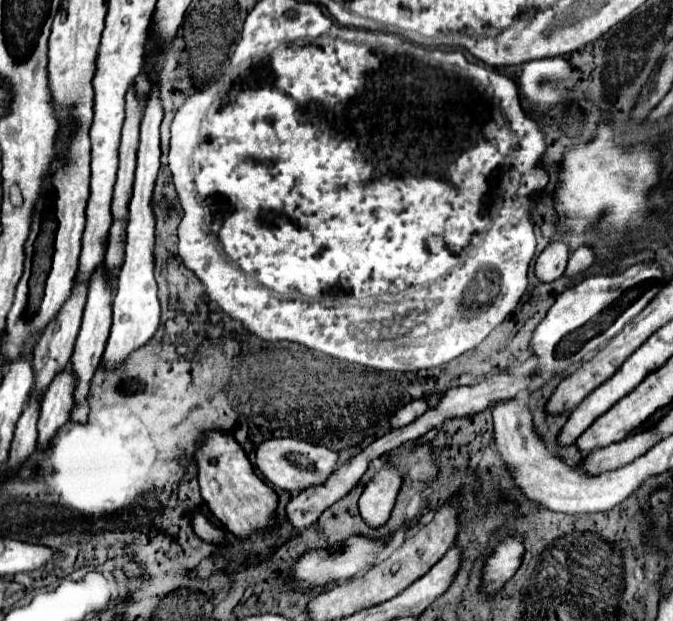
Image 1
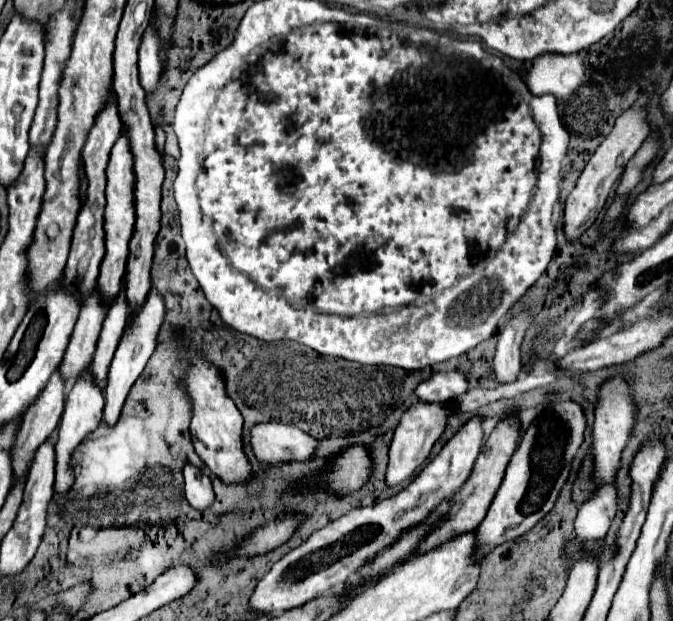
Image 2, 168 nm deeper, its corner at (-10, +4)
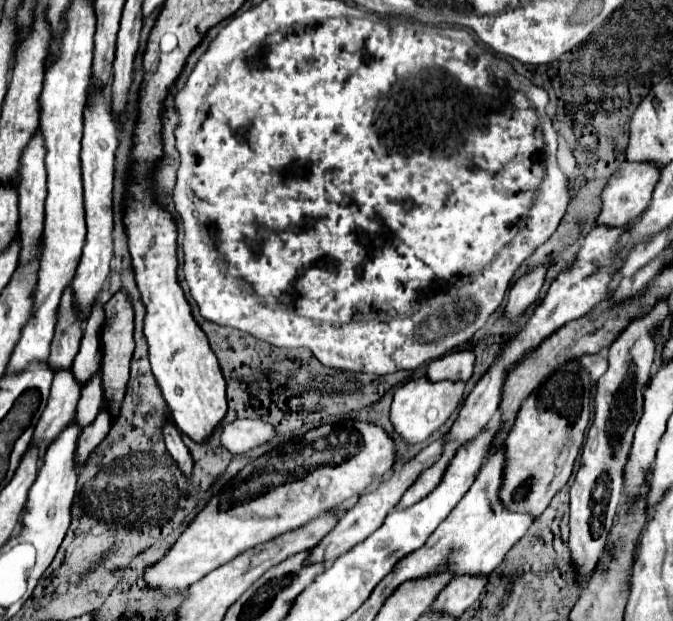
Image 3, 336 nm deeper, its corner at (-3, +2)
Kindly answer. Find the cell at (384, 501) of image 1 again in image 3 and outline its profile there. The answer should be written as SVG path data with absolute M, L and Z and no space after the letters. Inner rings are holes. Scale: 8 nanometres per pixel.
M412 379L398 387L394 393L392 409L390 409L390 421L394 425L394 431L408 443L418 445L424 439L428 439L438 427L446 423L446 419L454 413L462 399L464 383L452 383L452 381L440 381L440 383L428 383L428 379Z

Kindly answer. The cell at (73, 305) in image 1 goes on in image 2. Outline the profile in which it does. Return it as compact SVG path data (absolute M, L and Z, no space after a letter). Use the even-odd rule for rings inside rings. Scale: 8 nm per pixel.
M55 371L47 383L47 387L43 389L43 393L39 395L39 399L35 401L35 405L31 405L31 409L25 413L21 427L17 429L15 435L15 443L11 449L11 465L13 465L13 481L25 481L27 473L33 465L33 457L35 457L35 449L39 449L39 445L43 445L43 441L47 441L47 437L55 435L61 413L63 413L63 403L65 403L65 381L61 379L59 371ZM27 461L31 461L31 465L27 467Z

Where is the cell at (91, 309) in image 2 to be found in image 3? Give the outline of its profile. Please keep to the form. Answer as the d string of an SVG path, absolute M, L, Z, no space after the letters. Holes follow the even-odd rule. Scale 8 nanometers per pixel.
M68 369L56 371L50 397L48 397L48 405L44 409L44 415L40 417L40 423L36 425L34 439L32 439L32 443L40 449L42 455L46 447L52 443L52 439L74 417L78 399L80 399L80 383L76 381L74 373Z

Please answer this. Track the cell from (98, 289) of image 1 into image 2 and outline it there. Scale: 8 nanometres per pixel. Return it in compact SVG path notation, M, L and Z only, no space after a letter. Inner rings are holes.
M85 371L83 377L73 385L73 389L67 395L65 411L63 411L63 417L59 423L59 433L57 433L57 443L55 443L55 485L53 485L55 493L63 495L73 487L75 475L73 475L73 467L71 467L71 455L81 445L81 441L99 427L99 423L103 419L103 405L105 405L105 399L103 399L101 389L93 383L89 371Z

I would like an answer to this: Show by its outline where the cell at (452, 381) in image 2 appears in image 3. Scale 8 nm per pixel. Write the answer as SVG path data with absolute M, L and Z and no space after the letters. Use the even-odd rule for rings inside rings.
M458 351L450 353L446 357L434 359L426 369L426 379L436 381L468 381L472 377L474 367L474 353L470 351Z

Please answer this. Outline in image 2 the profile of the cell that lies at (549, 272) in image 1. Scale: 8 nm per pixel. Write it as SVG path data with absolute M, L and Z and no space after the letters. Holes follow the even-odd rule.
M641 97L633 109L629 109L627 113L623 113L613 131L605 137L605 141L599 145L597 153L587 161L575 189L571 191L571 195L567 197L567 205L565 205L565 235L569 239L577 239L599 215L599 211L603 209L611 187L615 185L615 181L619 179L619 175L623 173L627 161L637 153L639 145L647 139L649 135L649 125L647 125L647 111L645 111L645 103L647 97Z

